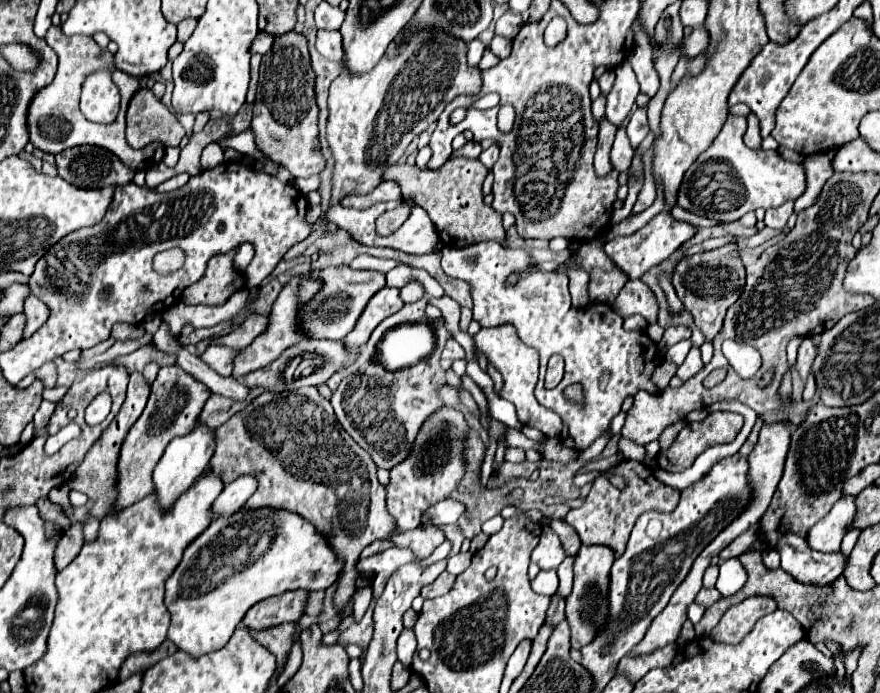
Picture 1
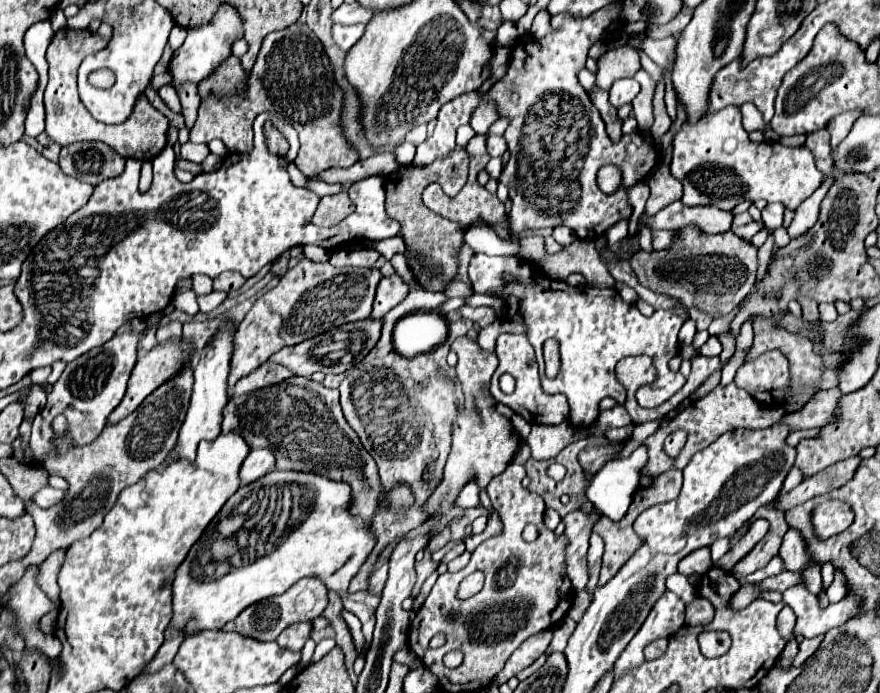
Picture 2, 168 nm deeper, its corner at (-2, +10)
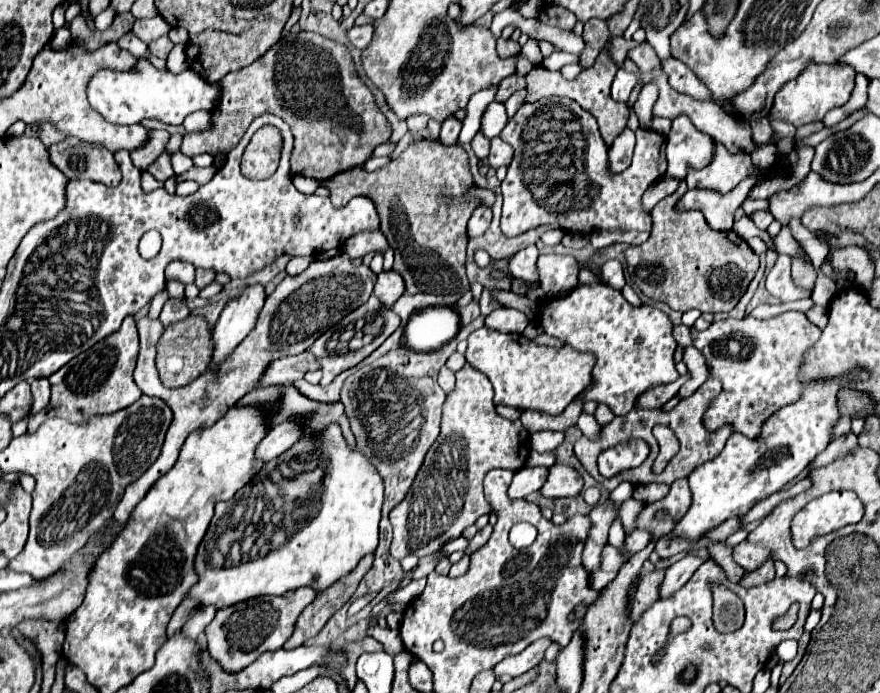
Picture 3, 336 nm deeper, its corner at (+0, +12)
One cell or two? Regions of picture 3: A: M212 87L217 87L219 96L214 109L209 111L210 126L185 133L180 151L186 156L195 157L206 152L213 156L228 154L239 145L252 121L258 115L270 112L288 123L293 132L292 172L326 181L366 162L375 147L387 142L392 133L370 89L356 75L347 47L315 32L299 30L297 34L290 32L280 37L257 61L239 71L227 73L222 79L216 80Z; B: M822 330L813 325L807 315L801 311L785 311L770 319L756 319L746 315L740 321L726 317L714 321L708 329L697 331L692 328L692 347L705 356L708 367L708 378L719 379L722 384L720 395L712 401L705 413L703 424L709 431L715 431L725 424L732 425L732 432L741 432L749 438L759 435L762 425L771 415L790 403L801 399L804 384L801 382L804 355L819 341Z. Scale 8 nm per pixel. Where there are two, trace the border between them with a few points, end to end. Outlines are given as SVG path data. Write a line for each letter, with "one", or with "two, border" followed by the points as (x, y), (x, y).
A: one
B: one

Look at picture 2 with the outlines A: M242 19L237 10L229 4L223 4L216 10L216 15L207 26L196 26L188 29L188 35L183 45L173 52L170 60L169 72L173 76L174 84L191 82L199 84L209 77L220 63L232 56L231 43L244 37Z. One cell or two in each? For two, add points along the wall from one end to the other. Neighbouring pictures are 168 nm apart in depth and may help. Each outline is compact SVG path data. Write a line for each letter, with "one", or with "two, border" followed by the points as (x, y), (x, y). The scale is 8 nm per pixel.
A: one

